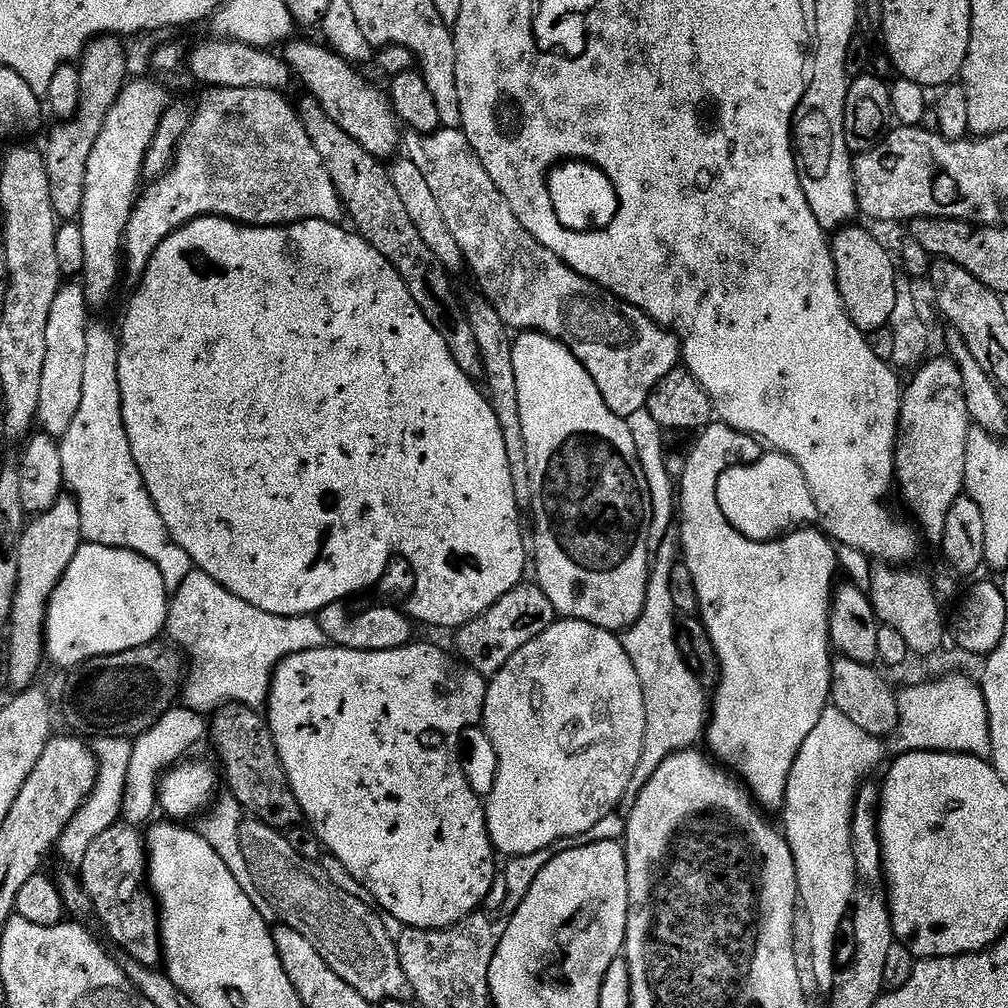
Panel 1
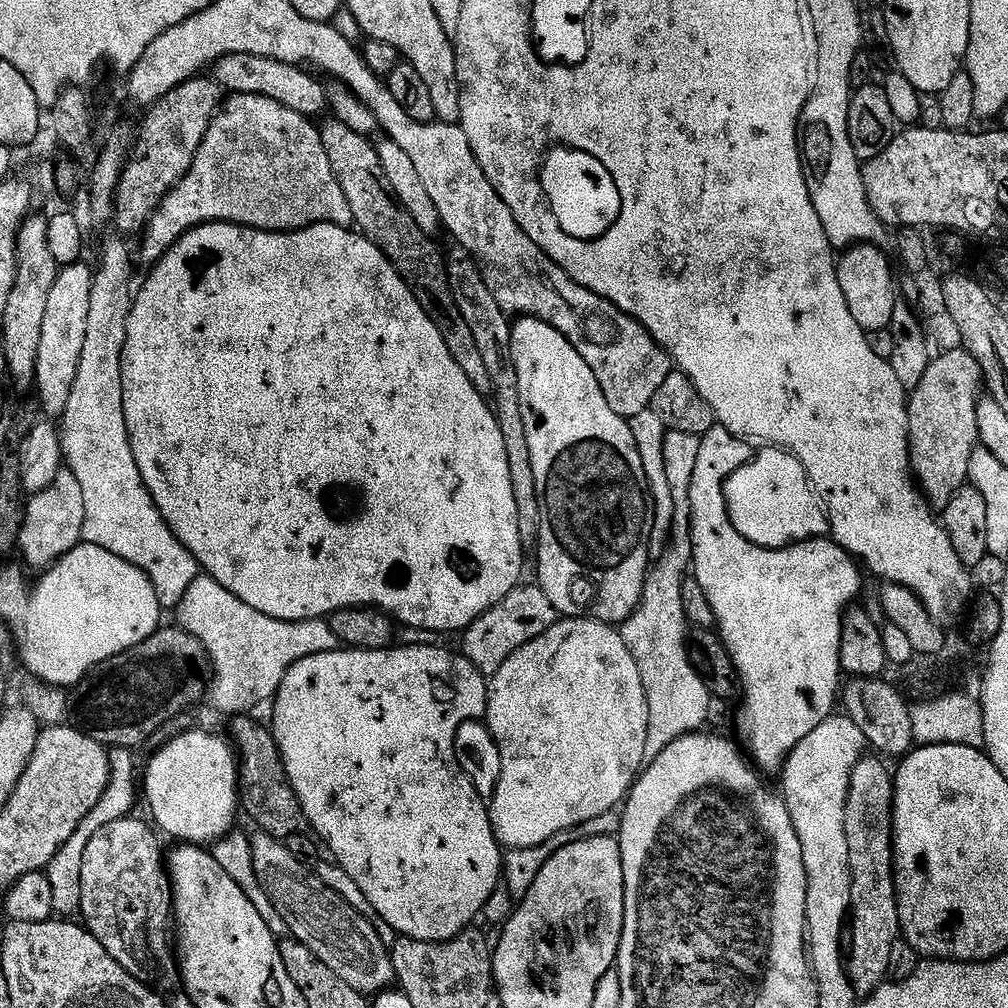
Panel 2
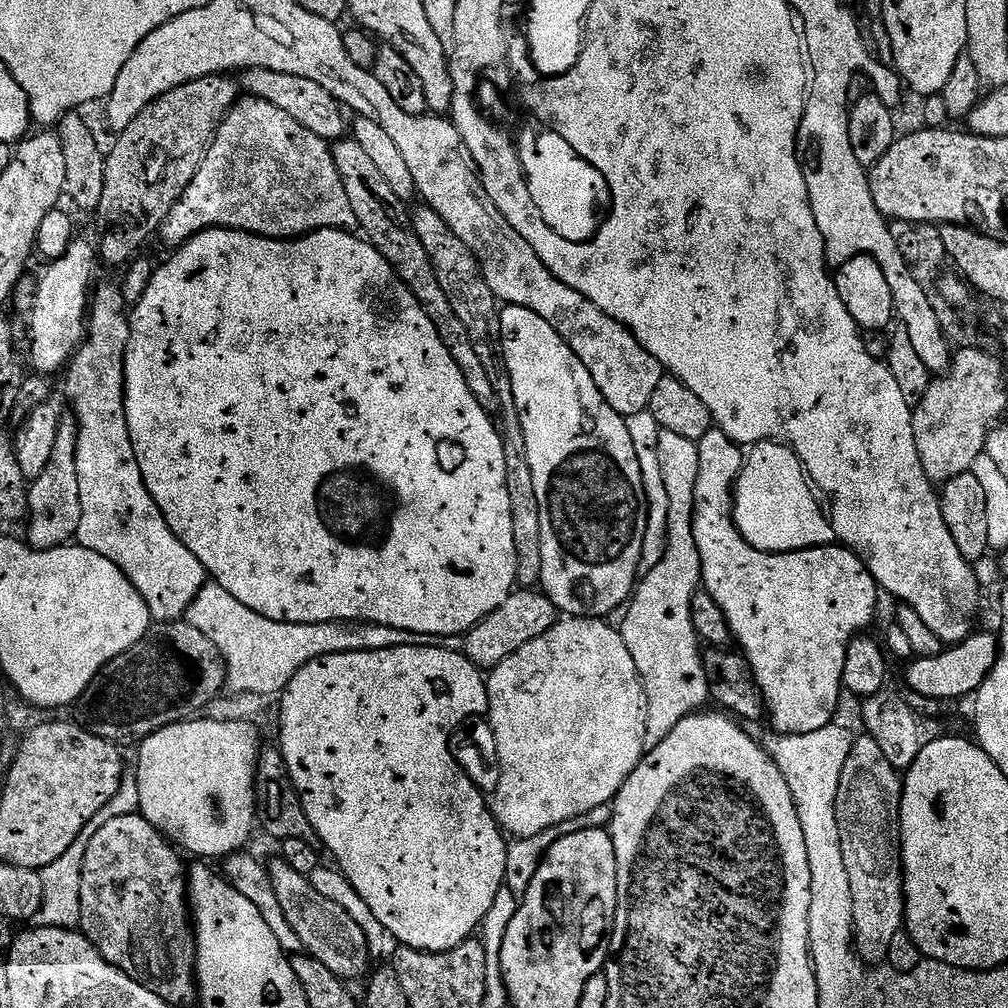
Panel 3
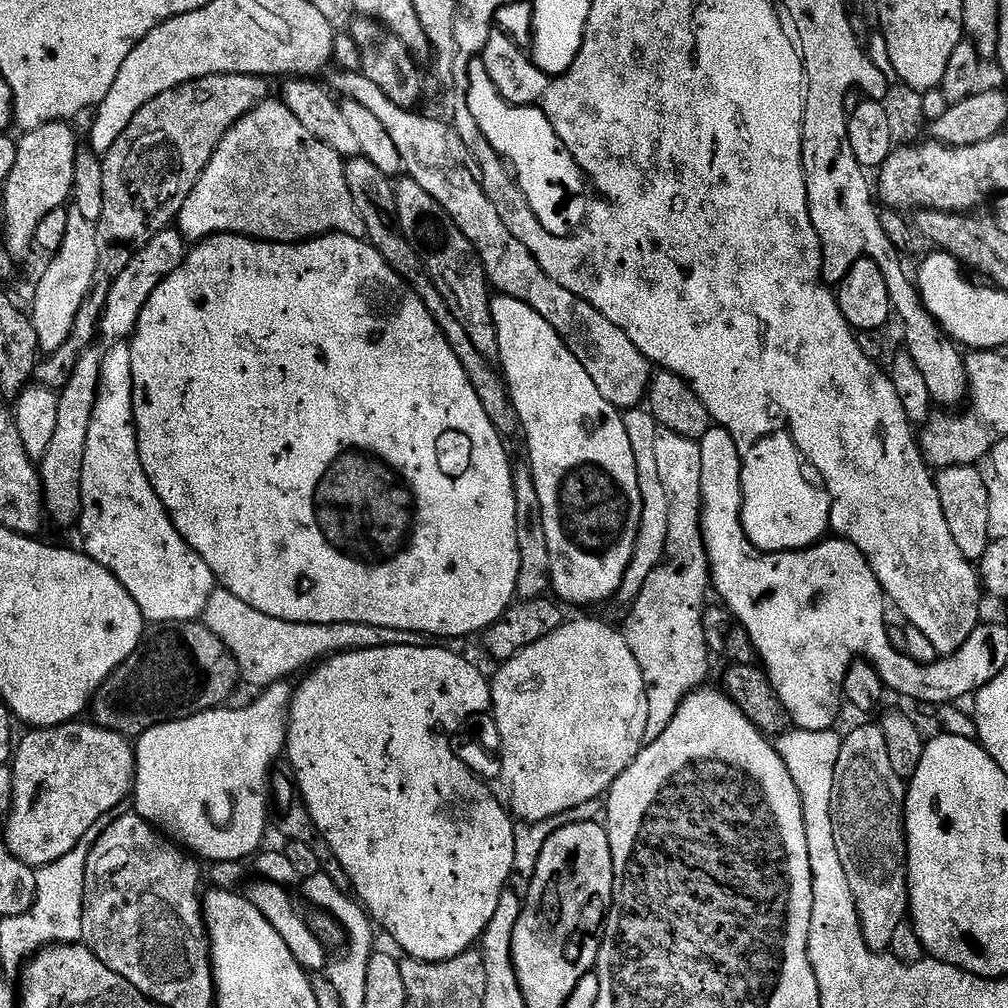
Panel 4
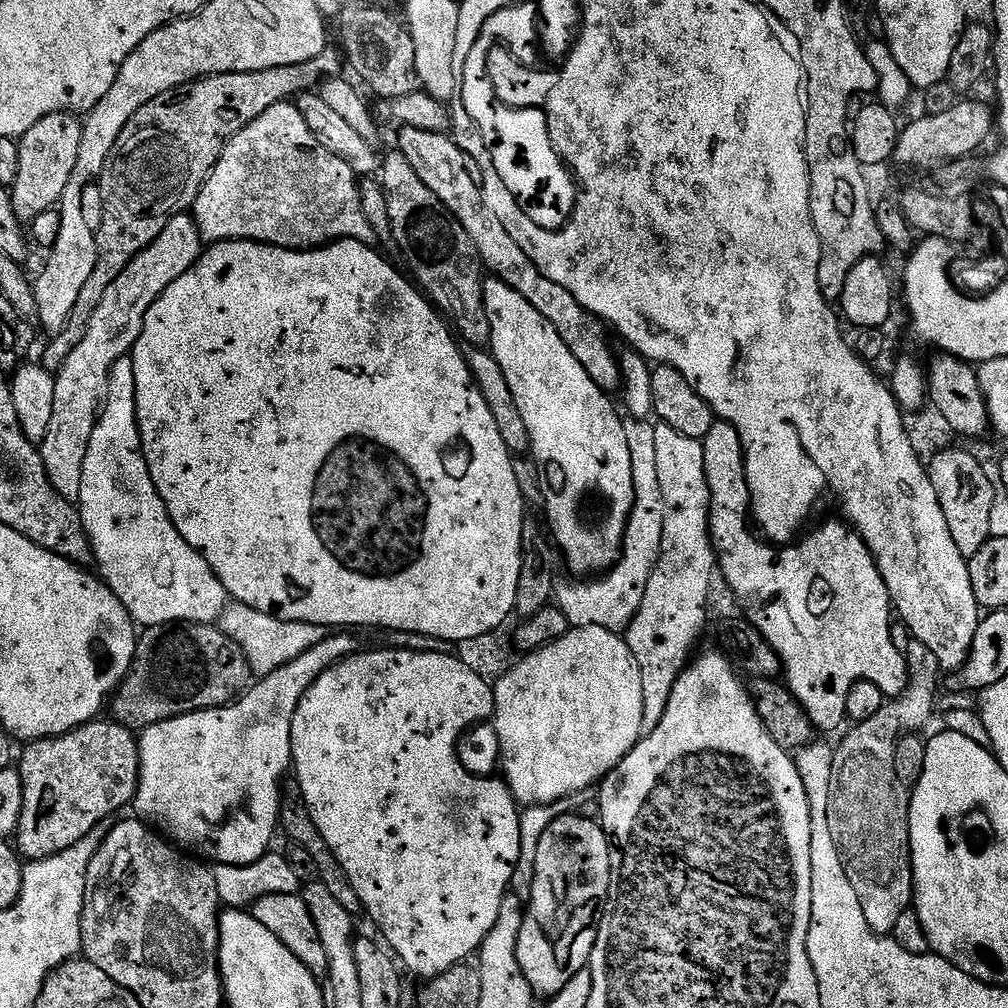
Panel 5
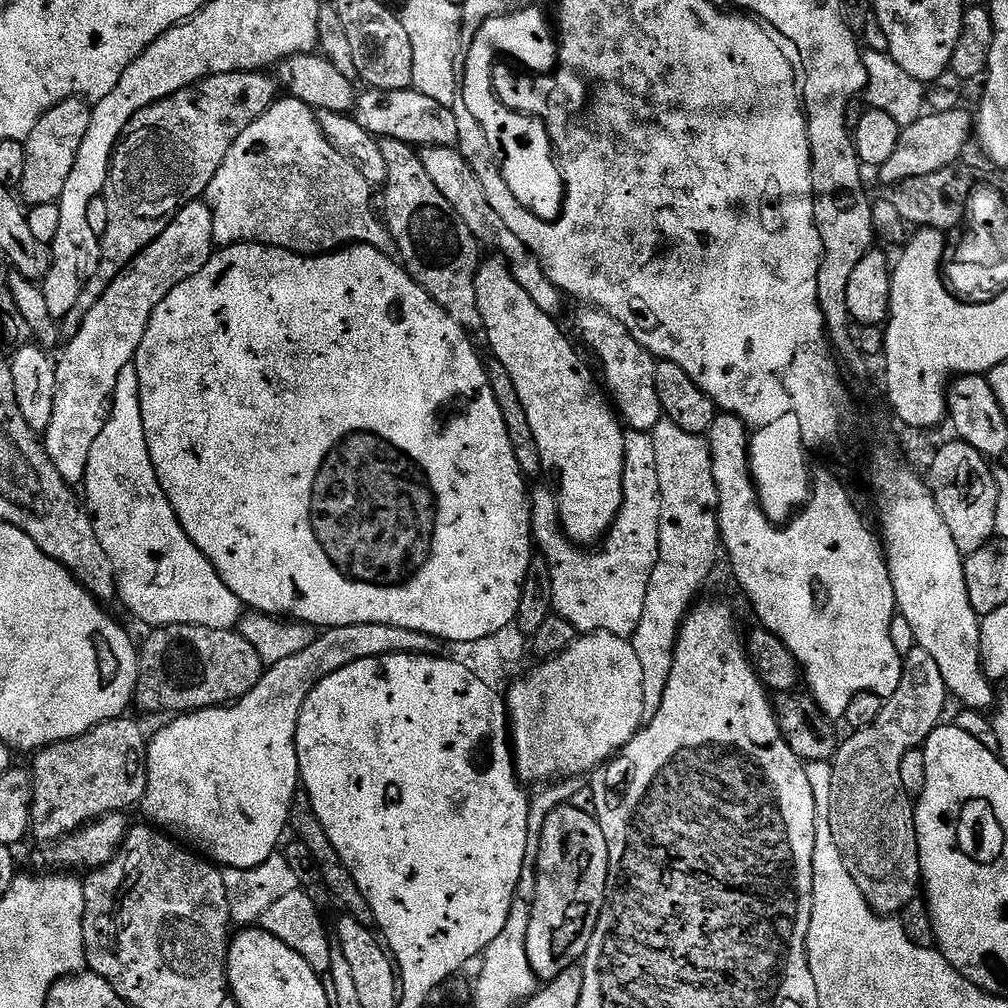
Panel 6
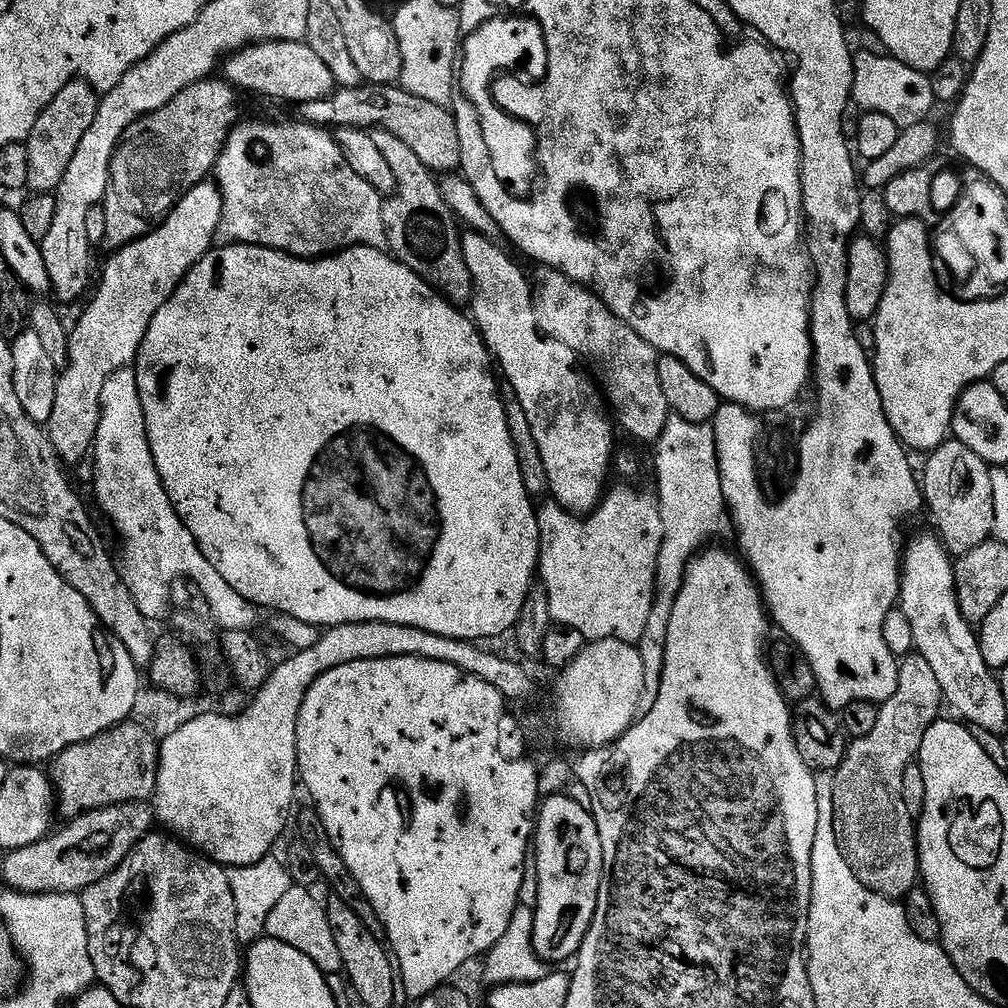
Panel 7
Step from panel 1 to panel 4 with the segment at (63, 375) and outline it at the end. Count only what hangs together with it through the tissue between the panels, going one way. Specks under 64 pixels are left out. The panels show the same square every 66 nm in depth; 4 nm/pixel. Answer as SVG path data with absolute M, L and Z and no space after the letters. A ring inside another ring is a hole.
M74 210L69 211L68 221L66 222L66 238L62 242L60 249L51 257L52 260L44 268L44 273L40 276L40 281L36 284L36 297L32 300L30 315L34 330L38 330L38 342L40 343L40 352L51 354L70 338L70 330L74 330L74 318L78 315L78 310L82 307L82 302L86 302L86 294L92 288L92 279L94 270L98 270L98 238L96 237L95 223L82 214Z

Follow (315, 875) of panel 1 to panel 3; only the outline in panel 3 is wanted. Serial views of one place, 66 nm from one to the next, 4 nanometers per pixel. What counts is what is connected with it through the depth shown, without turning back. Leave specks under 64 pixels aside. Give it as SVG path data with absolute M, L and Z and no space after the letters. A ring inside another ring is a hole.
M276 858L273 864L269 863L267 870L282 911L286 914L286 920L301 939L303 949L318 962L322 962L326 970L330 970L345 981L353 982L352 980L364 975L367 977L370 972L370 967L368 968L370 945L364 928L358 926L338 903L332 902L324 894L318 894L309 877L298 874L298 870L294 870L294 866L290 866L282 858Z

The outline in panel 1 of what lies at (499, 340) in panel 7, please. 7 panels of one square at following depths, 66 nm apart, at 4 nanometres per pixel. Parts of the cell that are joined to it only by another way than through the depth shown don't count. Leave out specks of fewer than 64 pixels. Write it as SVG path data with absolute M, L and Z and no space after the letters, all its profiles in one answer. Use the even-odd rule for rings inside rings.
M520 332L512 341L512 353L514 354L514 374L518 378L518 410L522 413L522 430L526 433L526 451L530 458L530 474L532 475L531 511L536 512L535 583L539 584L546 594L546 598L550 598L554 610L561 617L590 622L608 632L623 633L638 622L646 606L646 592L650 575L648 542L651 534L654 534L652 519L655 516L652 494L646 482L646 473L642 470L642 462L638 462L638 449L634 447L634 438L630 434L630 426L625 417L614 414L614 410L610 410L610 406L606 406L602 394L598 394L598 386L594 386L594 378L590 378L590 374L586 370L586 366L582 366L580 359L562 342L558 342L541 332Z

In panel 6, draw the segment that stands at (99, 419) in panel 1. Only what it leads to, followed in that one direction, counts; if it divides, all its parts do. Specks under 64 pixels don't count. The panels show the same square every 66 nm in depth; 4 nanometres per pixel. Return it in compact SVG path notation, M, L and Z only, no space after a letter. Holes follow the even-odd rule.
M135 363L118 374L112 413L106 426L102 426L102 434L98 434L98 442L90 446L82 496L92 517L94 534L98 534L98 542L102 542L102 550L106 550L106 558L110 558L110 566L116 571L119 603L124 603L142 623L152 628L193 624L214 630L235 629L239 625L239 598L222 582L202 550L190 542L158 482L158 474L154 474L142 426Z

